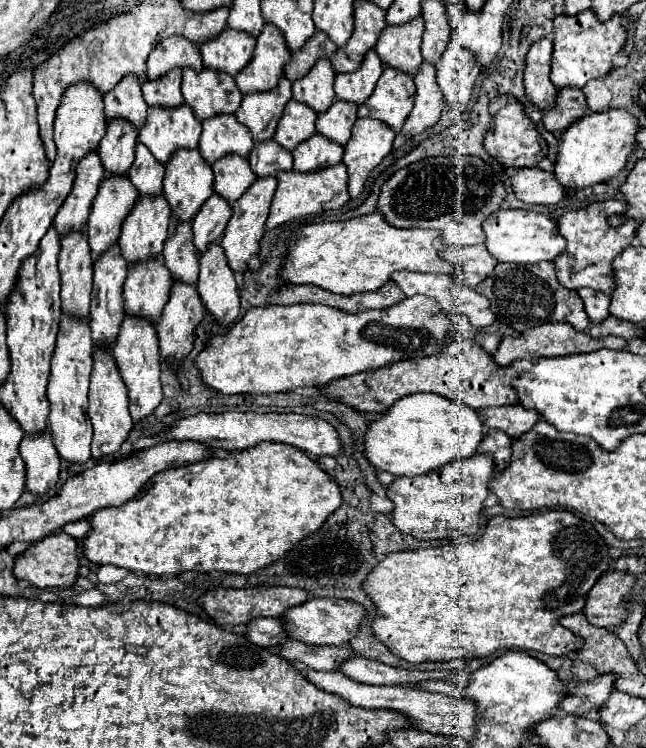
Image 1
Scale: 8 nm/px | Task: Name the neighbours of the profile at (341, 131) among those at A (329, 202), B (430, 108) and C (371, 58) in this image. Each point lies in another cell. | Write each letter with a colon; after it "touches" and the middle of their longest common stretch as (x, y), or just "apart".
A: apart
B: apart
C: touches (347, 101)

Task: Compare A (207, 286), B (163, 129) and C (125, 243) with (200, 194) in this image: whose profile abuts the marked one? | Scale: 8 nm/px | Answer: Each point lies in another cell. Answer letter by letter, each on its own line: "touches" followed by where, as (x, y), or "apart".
A: apart
B: touches (178, 149)
C: touches (167, 203)

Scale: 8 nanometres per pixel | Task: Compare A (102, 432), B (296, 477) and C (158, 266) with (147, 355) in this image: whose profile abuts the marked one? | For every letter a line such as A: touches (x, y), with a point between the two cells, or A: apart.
A: touches (123, 383)
B: apart
C: touches (140, 317)

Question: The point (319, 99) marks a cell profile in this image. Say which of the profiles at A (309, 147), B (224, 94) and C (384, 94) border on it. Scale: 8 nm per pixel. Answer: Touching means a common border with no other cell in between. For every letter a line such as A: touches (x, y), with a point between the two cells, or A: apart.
A: apart
B: apart
C: apart

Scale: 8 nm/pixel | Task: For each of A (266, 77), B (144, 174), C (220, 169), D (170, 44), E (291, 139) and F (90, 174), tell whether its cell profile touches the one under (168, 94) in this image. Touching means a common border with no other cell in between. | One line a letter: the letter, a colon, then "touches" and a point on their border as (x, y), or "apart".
A: apart
B: apart
C: apart
D: touches (165, 72)
E: apart
F: apart

